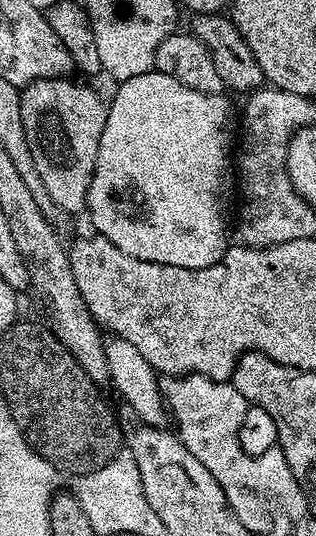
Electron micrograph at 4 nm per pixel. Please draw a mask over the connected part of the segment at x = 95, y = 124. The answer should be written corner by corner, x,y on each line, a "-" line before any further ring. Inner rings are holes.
73,78
41,79
21,88
20,117
24,117
24,133
28,137
28,149
32,149
32,161
36,161
36,173
48,189
55,208
61,211
86,211
88,189
92,185
92,173
96,165
96,153
100,149
100,133
104,133
107,100
101,99
90,87
73,83

